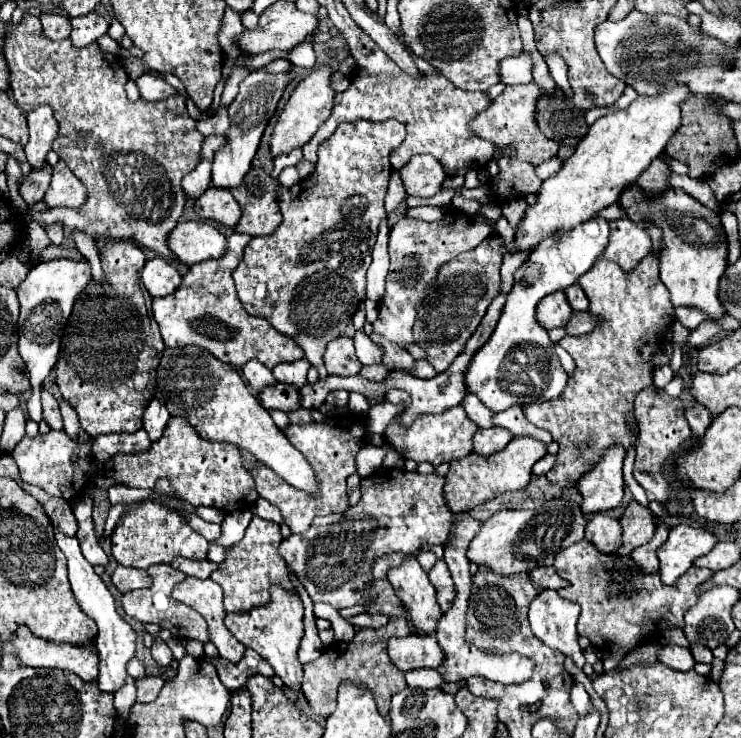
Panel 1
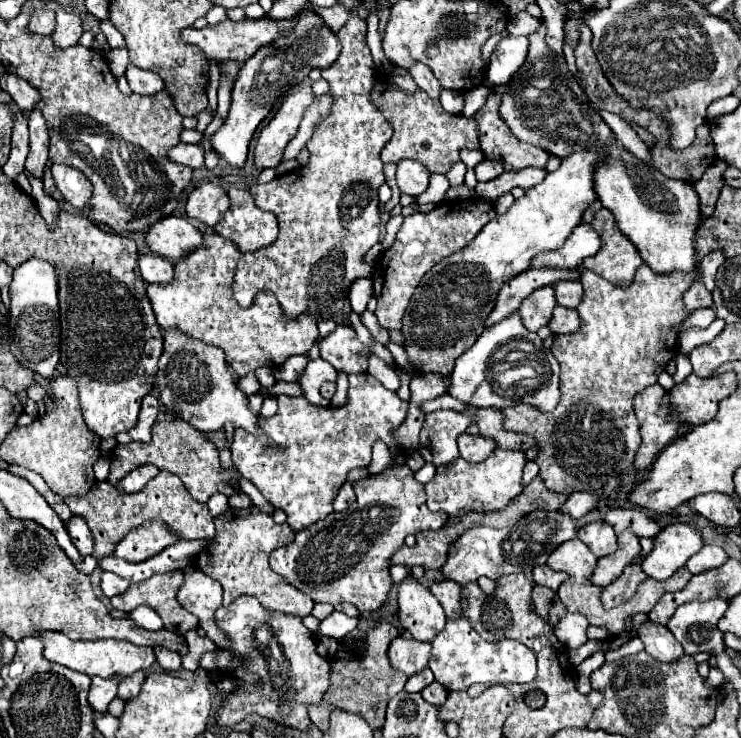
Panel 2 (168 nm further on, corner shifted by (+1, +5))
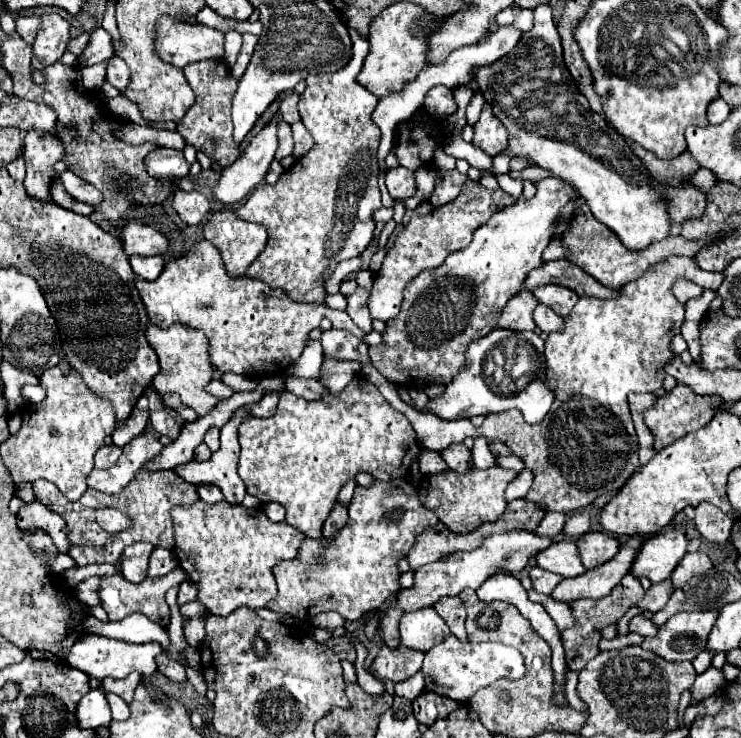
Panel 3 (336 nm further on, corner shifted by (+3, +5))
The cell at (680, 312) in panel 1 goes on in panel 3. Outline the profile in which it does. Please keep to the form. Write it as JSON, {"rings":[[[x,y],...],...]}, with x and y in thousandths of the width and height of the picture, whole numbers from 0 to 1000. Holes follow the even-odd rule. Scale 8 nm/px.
{"rings":[[[914,378],[911,383],[908,383],[908,389],[906,389],[906,394],[908,394],[908,400],[914,402],[914,408],[919,408],[919,411],[927,411],[930,405],[938,405],[938,402],[946,402],[946,397],[949,397],[949,389],[943,389],[943,386],[938,386],[935,381],[930,381],[930,378]]]}

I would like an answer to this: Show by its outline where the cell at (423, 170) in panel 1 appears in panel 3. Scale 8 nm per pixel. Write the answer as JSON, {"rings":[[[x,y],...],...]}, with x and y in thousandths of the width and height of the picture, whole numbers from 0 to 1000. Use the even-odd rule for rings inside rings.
{"rings":[[[533,226],[520,234],[520,251],[530,270],[549,270],[560,264],[560,240],[549,226]]]}

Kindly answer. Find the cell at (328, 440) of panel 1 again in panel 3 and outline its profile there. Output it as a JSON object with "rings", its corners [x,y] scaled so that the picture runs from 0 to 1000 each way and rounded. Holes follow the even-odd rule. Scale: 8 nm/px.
{"rings":[[[479,508],[474,519],[455,535],[439,527],[425,543],[390,535],[387,530],[379,533],[371,562],[360,568],[339,565],[323,576],[323,600],[323,646],[328,649],[333,668],[355,682],[379,682],[387,690],[387,709],[420,730],[433,728],[433,714],[449,690],[460,660],[471,649],[479,649],[479,644],[490,638],[501,641],[506,649],[522,652],[547,646],[552,627],[568,614],[568,606],[557,589],[557,579],[552,579],[547,562],[530,554],[509,530],[509,524],[503,524],[503,519],[498,519],[490,508]]]}

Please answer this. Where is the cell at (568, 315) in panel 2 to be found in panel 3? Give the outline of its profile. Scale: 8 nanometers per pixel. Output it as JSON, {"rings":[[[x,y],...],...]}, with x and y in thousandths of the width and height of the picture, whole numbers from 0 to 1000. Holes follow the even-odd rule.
{"rings":[[[725,413],[719,421],[719,435],[730,449],[754,449],[760,443],[760,432],[754,427],[749,427],[746,421],[741,421],[741,416],[735,413]]]}

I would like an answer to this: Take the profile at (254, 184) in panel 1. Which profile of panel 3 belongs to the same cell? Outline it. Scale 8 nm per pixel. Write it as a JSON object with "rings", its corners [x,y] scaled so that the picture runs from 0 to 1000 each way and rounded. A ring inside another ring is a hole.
{"rings":[[[298,283],[298,286],[287,289],[282,294],[282,299],[277,302],[277,324],[285,327],[296,337],[306,370],[314,373],[314,375],[328,375],[331,367],[333,367],[333,362],[358,337],[360,313],[358,313],[358,308],[352,308],[347,302],[333,302],[333,299],[320,297],[317,286],[312,286],[312,283]]]}

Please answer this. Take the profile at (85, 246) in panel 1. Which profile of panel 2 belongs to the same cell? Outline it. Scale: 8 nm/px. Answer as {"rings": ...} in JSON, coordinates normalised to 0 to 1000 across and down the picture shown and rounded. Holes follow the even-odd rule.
{"rings":[[[34,232],[34,237],[39,240],[39,248],[42,248],[42,253],[45,253],[42,267],[47,270],[50,280],[53,280],[53,286],[55,286],[55,294],[61,297],[61,302],[63,302],[66,310],[74,310],[77,291],[80,291],[80,275],[58,259],[58,248],[55,248],[55,243],[45,240],[45,237],[36,234],[36,232]]]}

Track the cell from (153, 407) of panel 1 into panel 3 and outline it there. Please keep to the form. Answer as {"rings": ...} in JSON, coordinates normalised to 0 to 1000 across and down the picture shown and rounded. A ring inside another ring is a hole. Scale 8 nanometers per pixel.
{"rings":[[[190,535],[177,557],[177,562],[166,573],[155,573],[152,581],[152,600],[161,606],[169,606],[179,592],[190,589],[196,576],[201,570],[201,551],[198,551],[198,538]]]}

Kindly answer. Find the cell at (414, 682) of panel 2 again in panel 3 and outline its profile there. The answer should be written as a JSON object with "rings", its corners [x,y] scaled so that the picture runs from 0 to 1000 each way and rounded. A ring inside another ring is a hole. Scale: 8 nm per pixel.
{"rings":[[[563,912],[563,915],[552,917],[549,923],[536,925],[536,928],[533,928],[533,939],[536,939],[538,944],[547,944],[547,947],[557,950],[557,947],[560,947],[560,944],[563,944],[563,942],[571,936],[571,931],[574,931],[571,915],[568,915],[568,912]]]}

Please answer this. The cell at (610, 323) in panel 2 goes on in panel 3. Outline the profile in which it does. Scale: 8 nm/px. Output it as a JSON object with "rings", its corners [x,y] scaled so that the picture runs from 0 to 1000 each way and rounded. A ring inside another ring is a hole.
{"rings":[[[903,348],[900,354],[879,362],[865,378],[843,386],[838,392],[838,405],[819,408],[819,405],[800,405],[800,402],[789,402],[789,400],[781,402],[771,427],[762,430],[762,443],[757,449],[741,451],[741,459],[735,462],[735,486],[738,486],[735,519],[749,533],[749,543],[746,543],[741,560],[735,562],[735,568],[725,576],[709,573],[704,561],[698,554],[660,561],[655,565],[649,579],[641,579],[633,568],[617,568],[617,570],[601,573],[598,568],[590,568],[582,560],[560,557],[557,551],[544,546],[533,522],[528,522],[522,514],[517,514],[514,505],[501,492],[495,492],[487,500],[487,505],[514,530],[514,535],[536,557],[541,557],[552,568],[555,579],[563,587],[568,606],[574,606],[579,611],[595,611],[595,608],[606,606],[609,600],[622,600],[628,592],[644,595],[649,589],[660,600],[673,598],[673,600],[684,603],[687,611],[706,625],[709,636],[714,636],[719,641],[719,657],[717,657],[714,668],[709,671],[709,679],[722,682],[735,692],[773,695],[779,690],[798,684],[806,673],[811,673],[816,668],[835,665],[849,652],[849,646],[865,633],[862,617],[860,617],[862,600],[860,600],[852,560],[846,551],[846,533],[852,533],[852,530],[873,533],[873,530],[884,530],[895,522],[895,511],[897,511],[895,497],[908,484],[903,465],[906,465],[911,449],[916,451],[916,446],[922,440],[922,424],[924,424],[922,411],[916,411],[911,405],[911,400],[906,397],[906,386],[916,375],[933,378],[941,386],[946,386],[951,392],[962,392],[962,394],[968,394],[968,389],[978,378],[976,370],[954,370],[946,362],[941,362],[938,351]]]}

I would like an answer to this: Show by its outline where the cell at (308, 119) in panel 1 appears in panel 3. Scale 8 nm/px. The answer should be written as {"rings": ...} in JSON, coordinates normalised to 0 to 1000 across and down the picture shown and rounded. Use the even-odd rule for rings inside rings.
{"rings":[[[374,156],[366,169],[360,169],[350,183],[344,183],[344,186],[339,188],[336,199],[328,205],[328,210],[323,210],[323,215],[320,215],[314,224],[309,224],[309,226],[301,229],[298,243],[296,243],[293,253],[287,256],[287,270],[290,270],[293,275],[298,275],[301,280],[314,280],[314,278],[320,278],[323,272],[328,272],[328,270],[355,245],[355,240],[358,240],[358,234],[363,232],[363,224],[366,224],[366,218],[368,218],[368,210],[371,210],[371,205],[374,205],[374,183],[371,183],[371,178],[374,178],[374,164],[382,164],[379,156]]]}

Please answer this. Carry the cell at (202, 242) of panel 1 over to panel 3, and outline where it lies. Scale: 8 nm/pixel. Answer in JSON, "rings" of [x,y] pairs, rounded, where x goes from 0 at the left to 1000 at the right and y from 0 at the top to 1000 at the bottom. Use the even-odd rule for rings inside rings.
{"rings":[[[171,299],[163,308],[161,327],[171,346],[220,346],[228,337],[228,324],[204,305]]]}

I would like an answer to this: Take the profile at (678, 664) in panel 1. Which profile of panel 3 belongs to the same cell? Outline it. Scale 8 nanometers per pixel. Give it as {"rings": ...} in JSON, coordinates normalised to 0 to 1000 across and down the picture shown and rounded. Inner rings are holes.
{"rings":[[[860,833],[849,841],[849,855],[852,858],[862,858],[868,863],[873,860],[887,860],[887,850],[881,847],[881,841],[876,836],[868,836],[868,833]]]}

